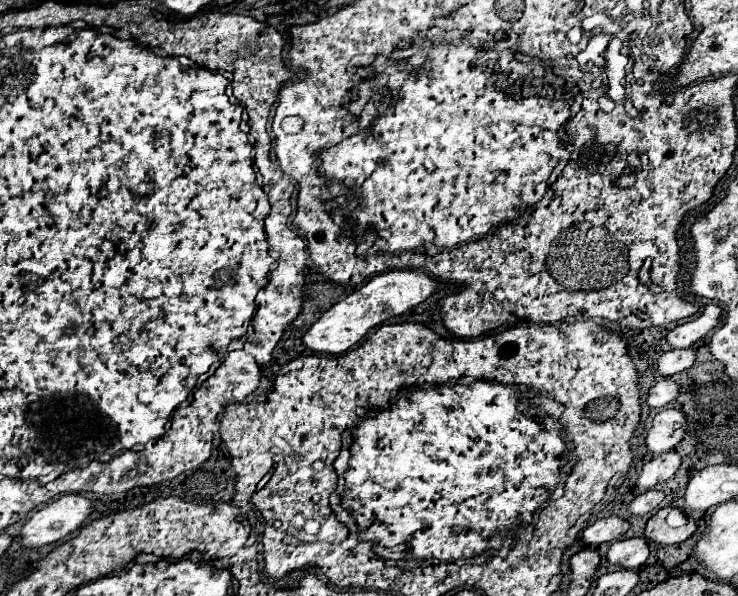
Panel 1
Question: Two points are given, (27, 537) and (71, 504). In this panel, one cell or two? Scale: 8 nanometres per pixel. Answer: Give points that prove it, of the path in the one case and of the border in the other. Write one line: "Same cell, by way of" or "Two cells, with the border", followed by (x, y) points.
Same cell, by way of (27, 536)

